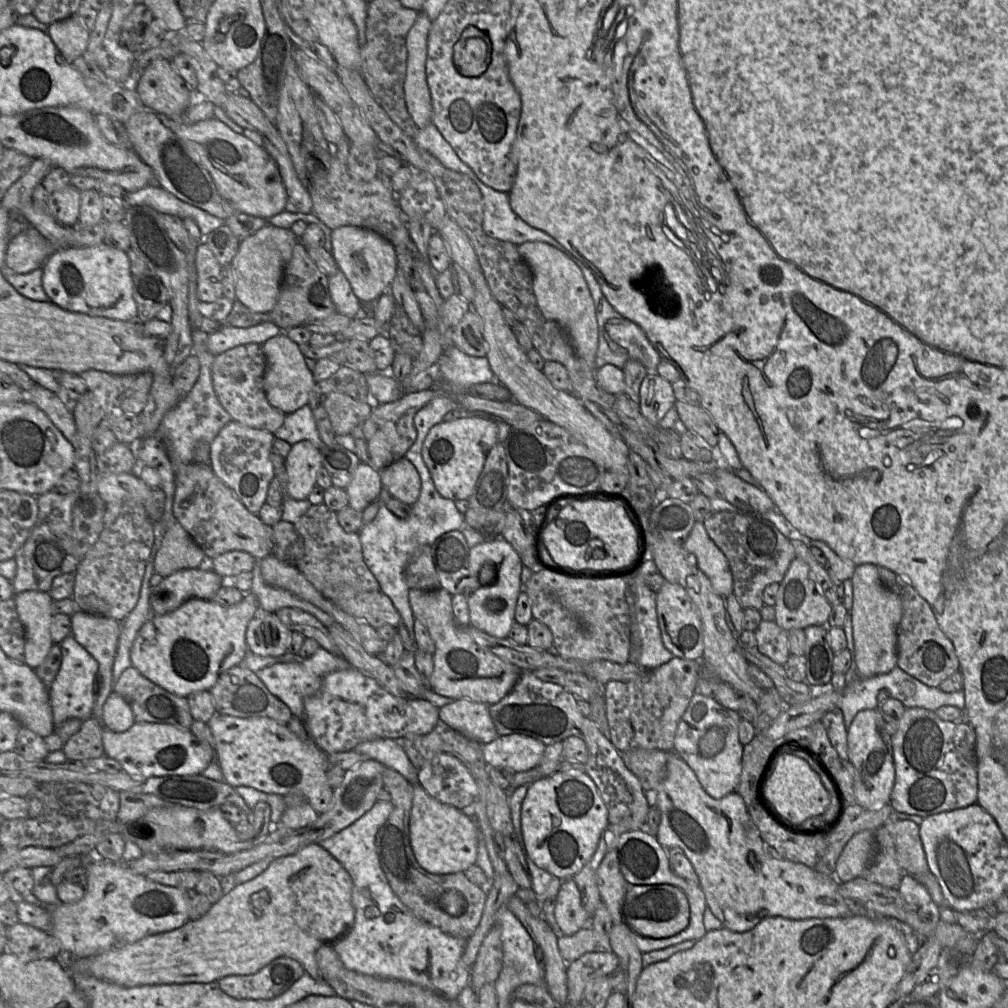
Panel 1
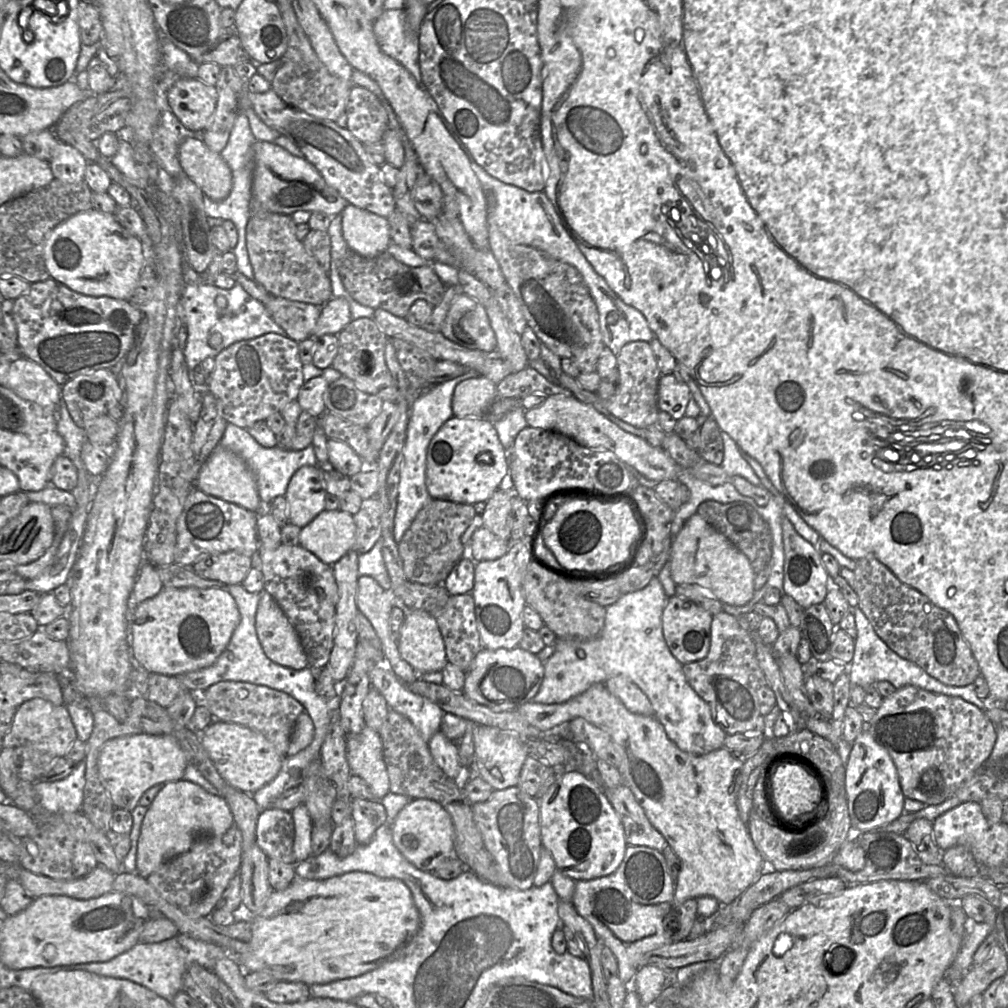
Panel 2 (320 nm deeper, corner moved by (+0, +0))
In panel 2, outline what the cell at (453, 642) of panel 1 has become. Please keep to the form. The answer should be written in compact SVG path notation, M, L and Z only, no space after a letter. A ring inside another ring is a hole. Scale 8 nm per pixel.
M521 647L488 650L483 648L465 672L462 692L471 700L495 711L517 710L537 694L544 677L544 663Z

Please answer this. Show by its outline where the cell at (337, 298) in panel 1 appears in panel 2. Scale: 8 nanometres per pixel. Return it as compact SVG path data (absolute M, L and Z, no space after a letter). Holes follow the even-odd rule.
M332 297L321 307L321 314L313 330L312 337L338 335L352 321L350 305L342 297Z

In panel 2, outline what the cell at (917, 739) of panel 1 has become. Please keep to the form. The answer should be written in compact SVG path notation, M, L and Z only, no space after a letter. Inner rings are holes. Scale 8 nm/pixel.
M908 685L897 689L894 694L883 698L881 706L877 709L872 721L867 725L867 729L874 739L883 746L892 758L898 772L901 789L905 797L923 802L926 805L939 805L952 797L956 790L990 758L997 740L997 726L986 716L985 711L974 704L965 701L960 697L948 696Z

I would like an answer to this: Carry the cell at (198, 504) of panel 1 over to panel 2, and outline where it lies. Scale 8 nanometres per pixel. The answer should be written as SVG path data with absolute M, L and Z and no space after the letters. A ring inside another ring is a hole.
M259 541L254 567L259 567L263 573L264 591L275 599L297 632L309 666L325 667L334 644L335 614L339 599L331 565L323 563L301 545L281 543L275 549L268 549Z

